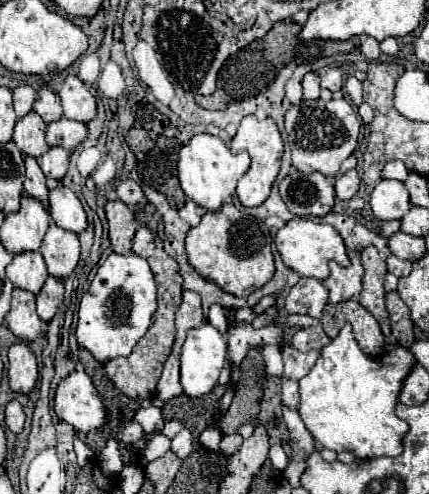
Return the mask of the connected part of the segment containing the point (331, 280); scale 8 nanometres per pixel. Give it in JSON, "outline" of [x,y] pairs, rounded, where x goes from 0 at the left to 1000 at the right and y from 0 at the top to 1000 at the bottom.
{"outline":[[[814,510],[818,522],[818,538],[800,543],[781,530],[767,534],[767,563],[753,567],[753,579],[767,587],[767,611],[772,615],[790,615],[790,611],[809,611],[828,599],[837,599],[841,591],[841,559],[846,559],[846,538],[837,530],[837,514],[832,510]]]}

